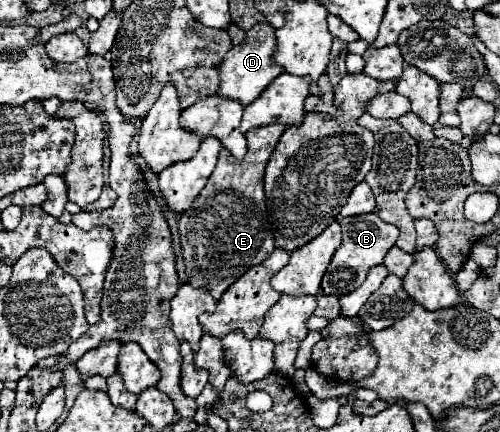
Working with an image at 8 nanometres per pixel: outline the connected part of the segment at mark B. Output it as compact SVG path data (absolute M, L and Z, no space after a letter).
M366 213L366 215L358 215L358 217L344 217L340 221L342 225L342 245L336 249L322 285L320 285L320 295L348 295L352 293L356 287L360 287L366 279L366 273L370 267L380 265L386 257L386 253L394 247L394 243L398 241L398 227L384 223L376 213Z

